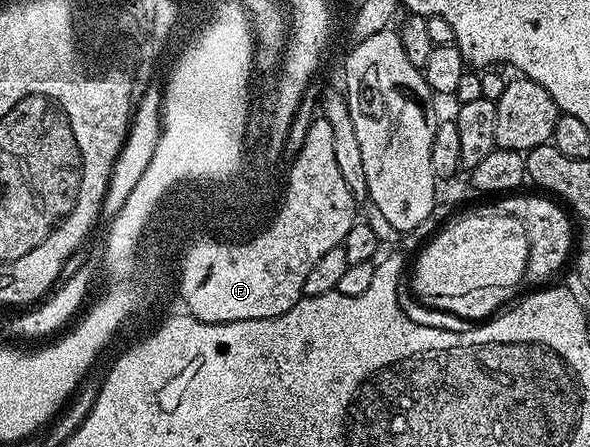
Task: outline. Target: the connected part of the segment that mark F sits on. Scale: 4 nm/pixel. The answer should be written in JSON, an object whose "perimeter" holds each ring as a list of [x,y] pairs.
{"perimeter":[[[321,117],[315,119],[290,167],[290,180],[286,187],[284,183],[278,216],[274,215],[257,233],[243,238],[243,243],[198,239],[183,253],[176,287],[195,319],[227,323],[288,313],[303,298],[304,281],[316,261],[328,249],[346,242],[348,229],[356,222],[356,200],[336,166],[332,125]]]}

